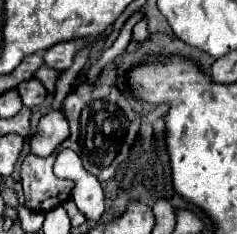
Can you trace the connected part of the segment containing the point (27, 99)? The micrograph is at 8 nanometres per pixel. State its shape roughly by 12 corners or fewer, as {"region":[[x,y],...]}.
{"region":[[37,78],[21,82],[17,92],[23,106],[39,106],[47,96]]}

